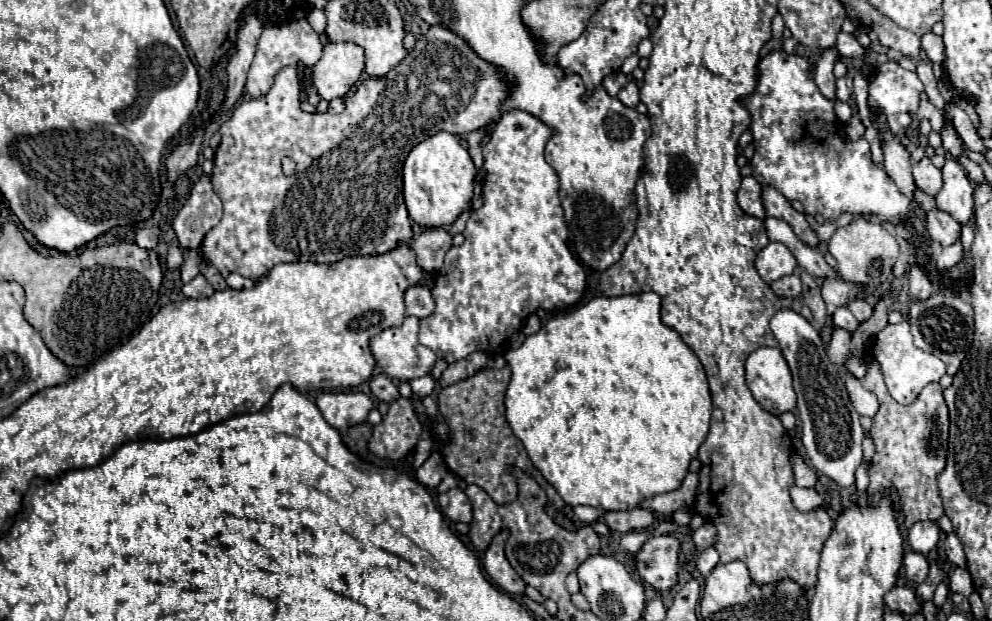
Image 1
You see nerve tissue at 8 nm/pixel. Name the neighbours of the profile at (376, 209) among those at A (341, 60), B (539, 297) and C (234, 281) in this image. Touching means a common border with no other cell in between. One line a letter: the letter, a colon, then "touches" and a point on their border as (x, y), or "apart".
A: touches (350, 89)
B: touches (498, 119)
C: touches (241, 275)

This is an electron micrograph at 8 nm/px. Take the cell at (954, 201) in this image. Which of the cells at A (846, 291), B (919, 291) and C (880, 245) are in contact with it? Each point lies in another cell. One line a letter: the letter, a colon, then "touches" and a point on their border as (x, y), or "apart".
A: apart
B: apart
C: apart

